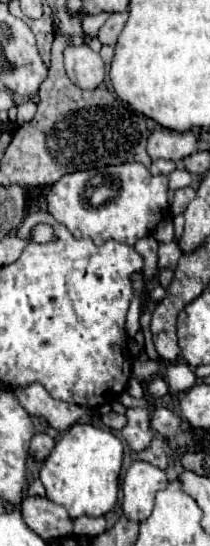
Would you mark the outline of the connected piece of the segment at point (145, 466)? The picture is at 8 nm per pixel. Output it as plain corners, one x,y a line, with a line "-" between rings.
133,461
123,479
123,515
141,523
151,515
155,493
169,485
165,471
145,461

